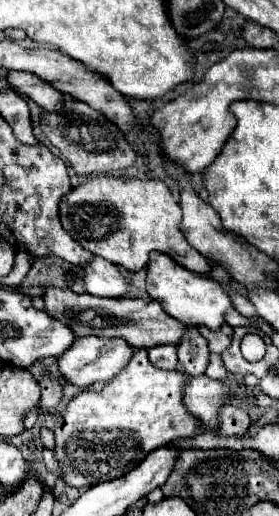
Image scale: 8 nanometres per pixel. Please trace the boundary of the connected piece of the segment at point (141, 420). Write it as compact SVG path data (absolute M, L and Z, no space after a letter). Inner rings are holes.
M144 348L136 350L128 366L122 368L104 386L102 392L82 390L80 394L72 396L66 408L62 410L54 426L54 438L56 438L54 456L62 468L60 480L64 480L68 486L74 488L88 488L98 482L120 478L126 472L130 472L130 468L136 468L158 446L172 442L176 438L188 438L198 428L200 428L198 420L194 420L186 412L186 408L182 408L182 372L154 368L146 360L146 350Z

